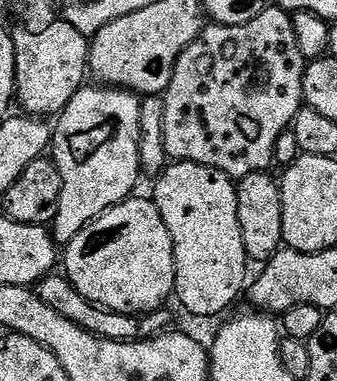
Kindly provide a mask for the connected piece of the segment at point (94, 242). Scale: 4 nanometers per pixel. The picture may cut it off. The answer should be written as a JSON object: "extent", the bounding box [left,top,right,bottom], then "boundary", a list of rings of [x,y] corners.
{"extent":[67,196,175,315],"boundary":[[[132,196],[89,223],[67,246],[68,281],[95,305],[109,311],[142,315],[164,308],[175,291],[173,239],[154,200]]]}

